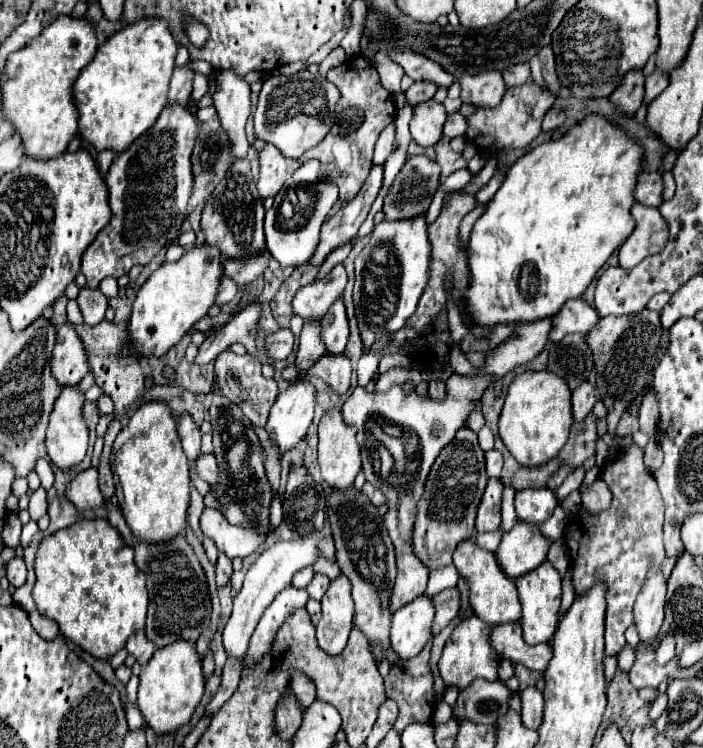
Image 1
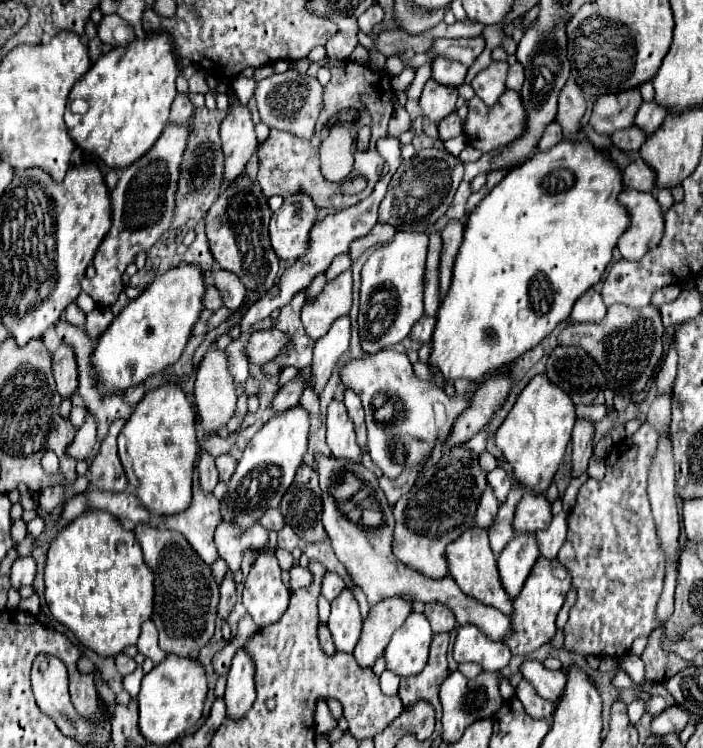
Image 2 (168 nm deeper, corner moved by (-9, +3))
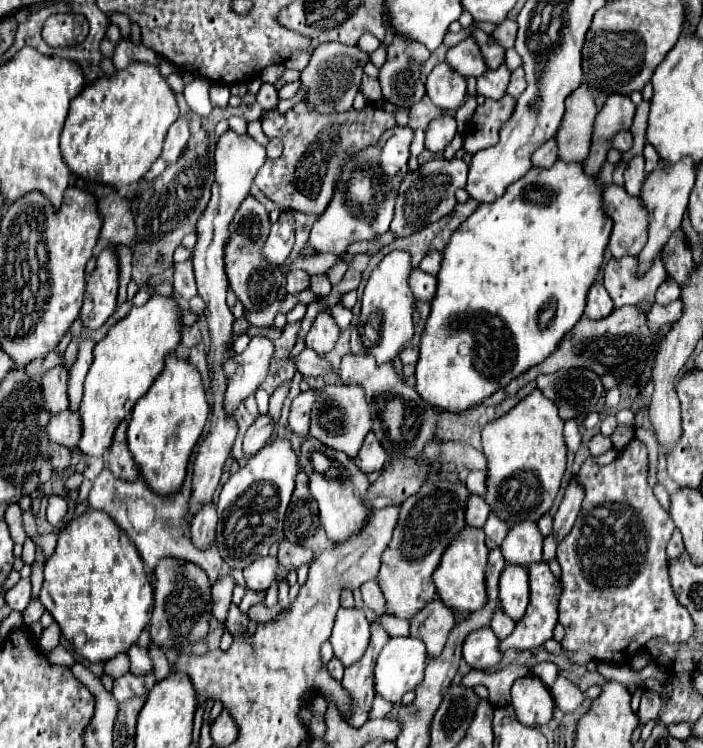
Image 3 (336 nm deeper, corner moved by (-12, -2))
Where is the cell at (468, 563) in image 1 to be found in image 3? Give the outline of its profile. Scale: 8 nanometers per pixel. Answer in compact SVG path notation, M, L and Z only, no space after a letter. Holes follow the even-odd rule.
M466 526L464 532L452 544L444 550L444 556L434 572L434 586L438 598L454 612L470 614L474 610L480 610L486 604L486 582L484 582L484 570L486 570L488 550L484 544L484 530Z

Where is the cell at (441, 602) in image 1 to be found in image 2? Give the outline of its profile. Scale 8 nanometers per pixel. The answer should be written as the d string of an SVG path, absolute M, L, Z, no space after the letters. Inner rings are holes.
M427 603L425 605L425 615L431 621L433 633L451 631L455 627L455 615L453 615L453 611L449 611L449 607L443 605L443 603Z

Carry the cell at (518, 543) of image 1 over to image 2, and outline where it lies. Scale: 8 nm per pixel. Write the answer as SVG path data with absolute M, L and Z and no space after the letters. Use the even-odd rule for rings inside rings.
M515 535L507 547L501 551L497 565L499 575L505 591L511 599L515 599L533 567L533 563L539 559L539 545L535 535Z

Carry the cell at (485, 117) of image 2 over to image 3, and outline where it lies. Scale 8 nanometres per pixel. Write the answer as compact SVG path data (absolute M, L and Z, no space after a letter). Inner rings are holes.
M504 96L500 100L486 100L482 106L476 108L472 118L472 132L464 136L464 150L468 154L476 154L478 150L490 148L498 142L498 134L502 124L512 116L516 100L512 96Z

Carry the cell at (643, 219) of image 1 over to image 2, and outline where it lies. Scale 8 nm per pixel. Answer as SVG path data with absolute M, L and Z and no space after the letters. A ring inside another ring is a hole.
M623 189L619 201L629 209L631 225L619 239L617 247L623 259L639 261L647 251L661 243L659 239L663 237L665 229L663 211L651 193Z

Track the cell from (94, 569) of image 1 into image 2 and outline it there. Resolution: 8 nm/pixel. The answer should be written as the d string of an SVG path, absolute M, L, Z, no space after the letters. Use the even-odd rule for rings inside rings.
M91 509L63 527L47 551L45 601L51 615L69 627L85 647L101 657L115 657L125 647L135 645L143 621L153 613L153 571L145 567L145 559L133 531L123 529L117 517L101 509Z

